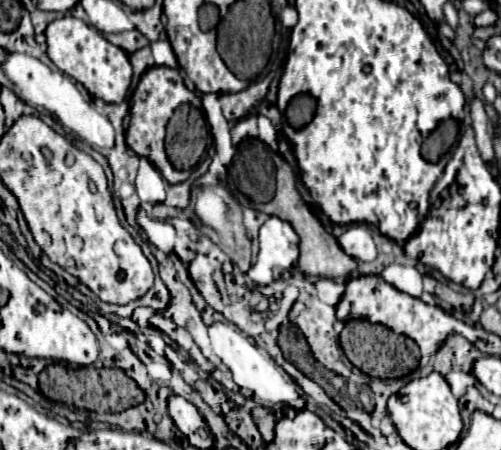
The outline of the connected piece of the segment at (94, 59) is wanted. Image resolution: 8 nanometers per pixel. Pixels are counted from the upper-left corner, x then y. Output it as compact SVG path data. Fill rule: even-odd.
M62 16L52 20L44 34L46 34L50 60L62 72L76 78L92 96L112 104L118 104L126 98L132 78L132 66L128 54L122 48L110 44L96 28L88 26L84 20L78 20L74 16Z

